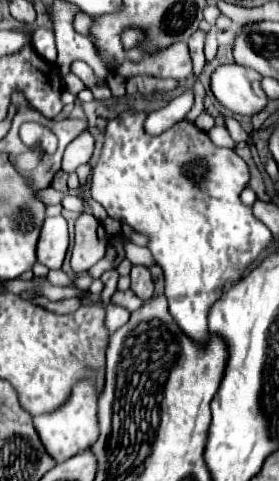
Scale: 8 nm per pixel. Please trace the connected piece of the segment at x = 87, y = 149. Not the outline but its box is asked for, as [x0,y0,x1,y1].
[62,130,94,172]

